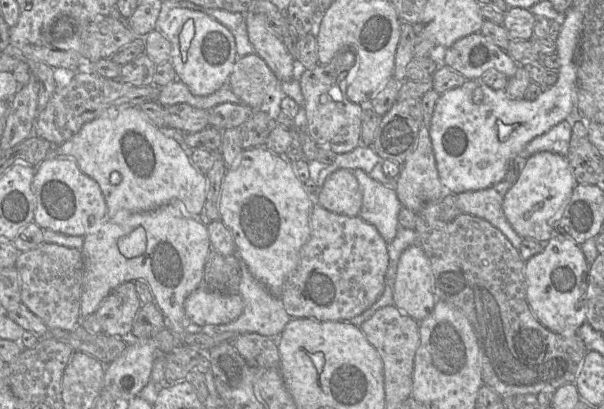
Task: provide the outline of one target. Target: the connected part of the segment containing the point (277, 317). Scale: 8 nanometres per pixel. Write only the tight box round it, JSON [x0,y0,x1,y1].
[201,261,292,341]

